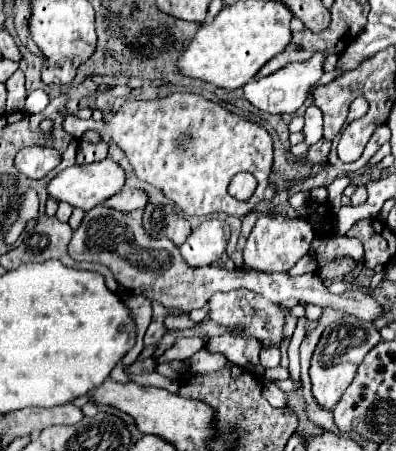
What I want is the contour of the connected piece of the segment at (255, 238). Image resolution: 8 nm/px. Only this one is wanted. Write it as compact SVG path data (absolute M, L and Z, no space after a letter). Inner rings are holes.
M282 214L260 216L258 224L254 226L246 250L244 250L244 262L242 270L262 270L262 272L288 272L304 254L308 254L308 248L312 244L314 230L310 222L298 218L289 218ZM306 236L310 236L306 240ZM296 250L298 254L292 254Z

